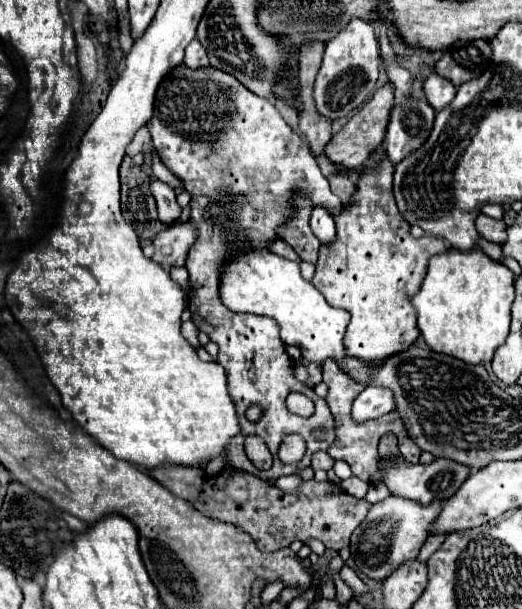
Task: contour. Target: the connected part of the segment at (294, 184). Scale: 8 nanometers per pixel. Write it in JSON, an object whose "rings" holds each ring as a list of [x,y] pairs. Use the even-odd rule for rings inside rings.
{"rings":[[[179,66],[173,72],[165,76],[161,82],[157,96],[155,96],[155,112],[153,118],[147,122],[147,128],[153,138],[153,146],[161,158],[161,162],[183,182],[183,188],[191,194],[189,202],[189,224],[197,228],[197,240],[193,248],[189,248],[185,268],[189,270],[189,308],[193,312],[193,322],[199,330],[207,332],[209,338],[219,346],[219,358],[217,362],[227,370],[227,384],[229,384],[229,394],[235,402],[239,424],[241,424],[241,434],[235,436],[229,444],[229,460],[231,464],[239,470],[247,470],[263,480],[275,480],[283,474],[297,474],[303,468],[309,466],[311,456],[319,450],[327,452],[331,444],[335,442],[335,420],[333,414],[329,412],[329,406],[325,400],[315,396],[313,388],[301,384],[295,374],[293,374],[293,360],[285,352],[285,344],[279,338],[279,328],[273,318],[259,316],[249,313],[231,312],[219,298],[219,282],[221,282],[221,270],[223,264],[229,260],[237,258],[239,254],[247,254],[251,250],[261,250],[269,248],[277,236],[277,228],[285,222],[291,220],[295,206],[293,200],[303,196],[309,198],[313,206],[323,206],[329,214],[335,214],[343,210],[341,200],[329,190],[329,180],[321,174],[319,164],[315,156],[311,154],[309,146],[301,140],[299,134],[293,132],[293,128],[281,118],[279,110],[275,104],[267,98],[261,98],[247,90],[237,78],[233,78],[227,72],[221,72],[217,68],[199,68],[199,70],[189,70],[187,66]],[[289,392],[303,392],[315,402],[315,414],[311,418],[301,418],[297,414],[291,414],[285,406],[285,398]],[[249,406],[259,406],[263,410],[261,418],[257,422],[249,422],[245,418],[245,410]],[[315,426],[325,426],[327,434],[323,440],[315,440],[309,432]],[[257,434],[259,438],[265,440],[267,448],[273,454],[273,466],[269,470],[257,470],[247,454],[243,452],[243,442],[247,436]],[[289,434],[299,434],[307,442],[307,454],[299,464],[287,466],[281,464],[277,458],[277,448],[283,442],[285,436]]]}

